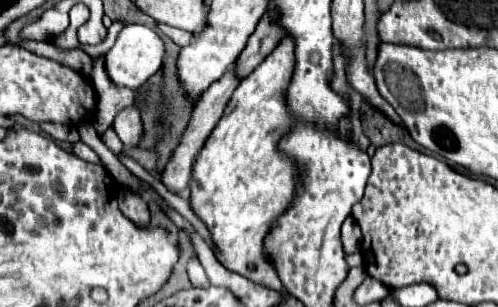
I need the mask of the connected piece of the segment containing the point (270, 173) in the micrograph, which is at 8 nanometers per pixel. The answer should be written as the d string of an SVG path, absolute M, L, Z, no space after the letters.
M284 37L276 45L276 49L246 79L242 79L238 91L228 101L222 119L206 139L200 157L194 163L192 181L190 181L192 207L198 213L198 217L208 225L214 243L220 249L220 261L228 269L276 291L284 289L284 285L278 279L272 259L264 251L264 239L270 233L272 223L280 215L284 215L284 211L288 211L292 199L296 197L296 187L298 187L296 179L300 179L298 161L286 153L280 153L278 147L280 139L284 139L298 123L298 117L288 109L288 101L286 101L286 91L296 69L294 49L296 49L294 39Z

